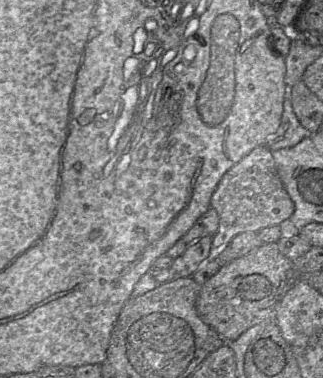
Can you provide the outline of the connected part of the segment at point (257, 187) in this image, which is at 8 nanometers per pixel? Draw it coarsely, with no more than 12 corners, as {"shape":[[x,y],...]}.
{"shape":[[272,151],[224,174],[210,207],[213,256],[236,235],[279,225],[294,204]]}

